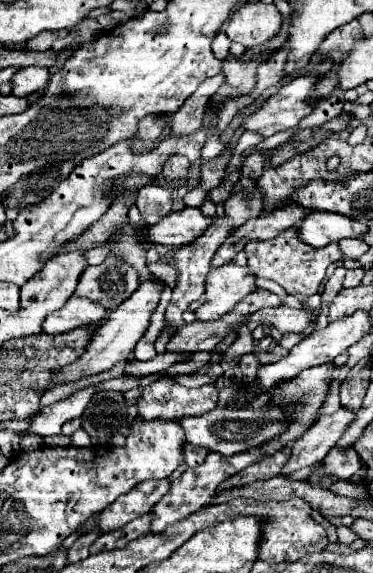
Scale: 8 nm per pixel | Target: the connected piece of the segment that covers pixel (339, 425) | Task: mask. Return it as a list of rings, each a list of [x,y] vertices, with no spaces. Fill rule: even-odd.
[[[341,409],[333,415],[319,417],[319,421],[315,421],[315,425],[307,429],[307,433],[303,433],[303,437],[293,441],[291,457],[283,465],[281,475],[289,477],[293,471],[301,467],[321,463],[353,419],[355,419],[355,411],[351,409]]]

